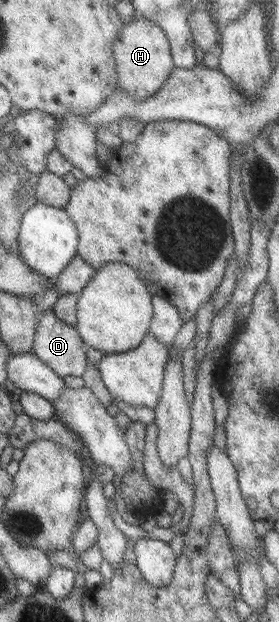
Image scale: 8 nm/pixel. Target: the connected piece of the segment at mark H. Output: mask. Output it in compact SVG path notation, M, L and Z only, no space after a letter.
M134 18L117 31L111 53L115 64L115 88L137 101L155 94L174 68L165 34L157 24L143 18Z

